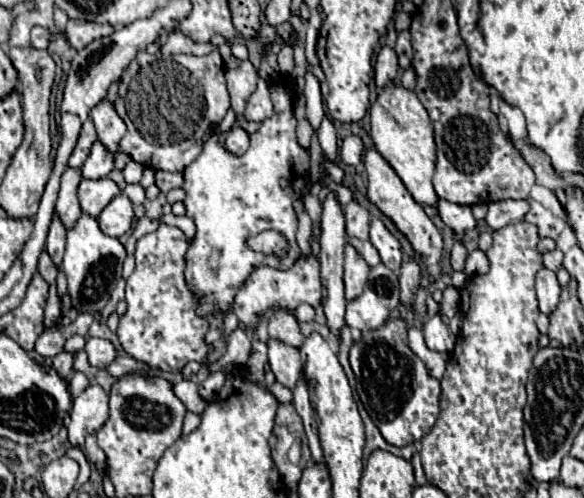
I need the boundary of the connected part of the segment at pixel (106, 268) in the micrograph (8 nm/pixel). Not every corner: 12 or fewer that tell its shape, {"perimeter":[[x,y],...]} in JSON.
{"perimeter":[[81,215],[63,273],[79,313],[103,311],[127,251]]}

